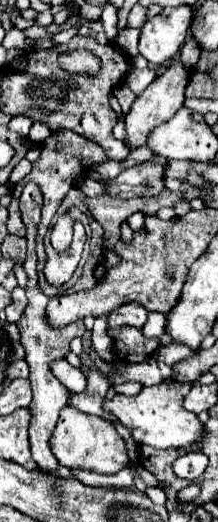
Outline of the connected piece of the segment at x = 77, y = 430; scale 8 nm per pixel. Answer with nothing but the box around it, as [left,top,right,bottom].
[48,405,128,475]

